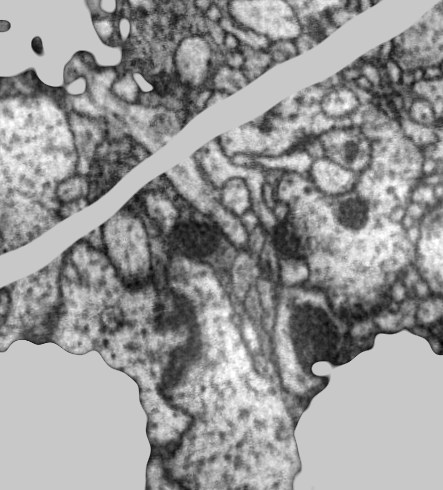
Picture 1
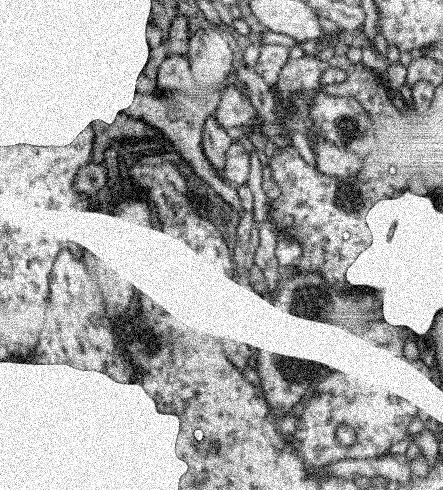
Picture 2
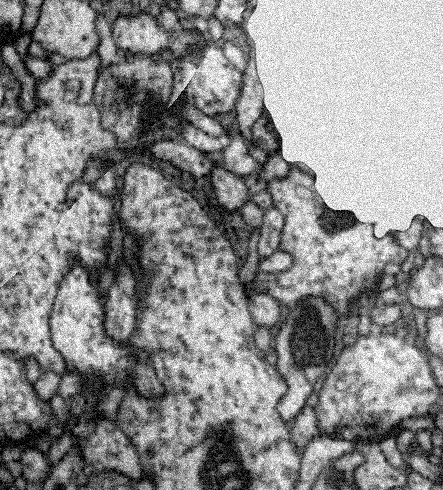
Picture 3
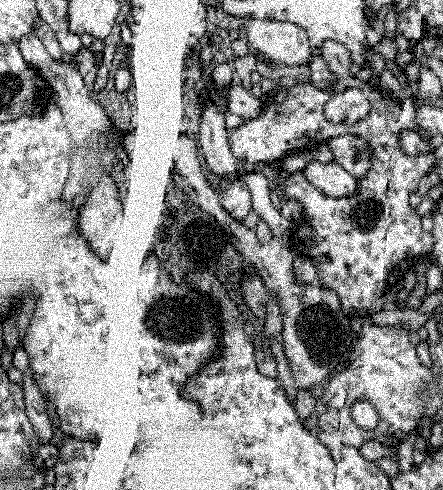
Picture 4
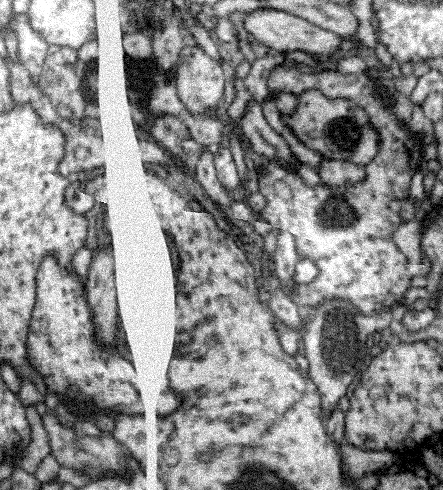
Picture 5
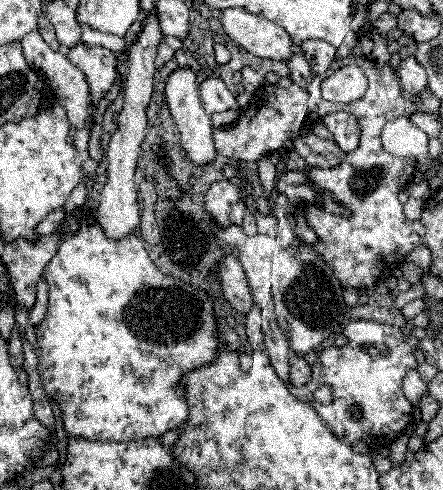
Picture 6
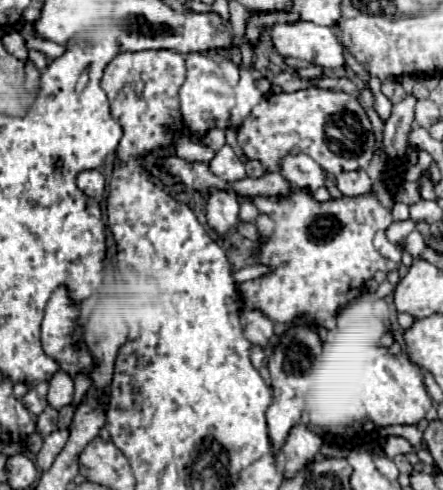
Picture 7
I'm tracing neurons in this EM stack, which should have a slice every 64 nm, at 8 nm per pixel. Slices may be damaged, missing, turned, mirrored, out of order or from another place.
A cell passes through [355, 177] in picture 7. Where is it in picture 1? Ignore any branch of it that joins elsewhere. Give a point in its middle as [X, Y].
[332, 179]

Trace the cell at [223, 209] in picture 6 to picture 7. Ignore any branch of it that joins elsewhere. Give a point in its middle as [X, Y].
[226, 165]

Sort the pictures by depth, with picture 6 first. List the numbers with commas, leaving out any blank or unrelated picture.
6, 4, 1, 2, 5, 3, 7

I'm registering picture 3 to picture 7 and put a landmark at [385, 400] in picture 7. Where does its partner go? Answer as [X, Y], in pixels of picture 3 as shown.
[395, 391]

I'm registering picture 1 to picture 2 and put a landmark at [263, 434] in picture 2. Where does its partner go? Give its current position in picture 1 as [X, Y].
[280, 432]

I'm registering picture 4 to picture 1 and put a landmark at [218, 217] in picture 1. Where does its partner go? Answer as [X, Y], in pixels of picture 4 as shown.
[222, 220]

